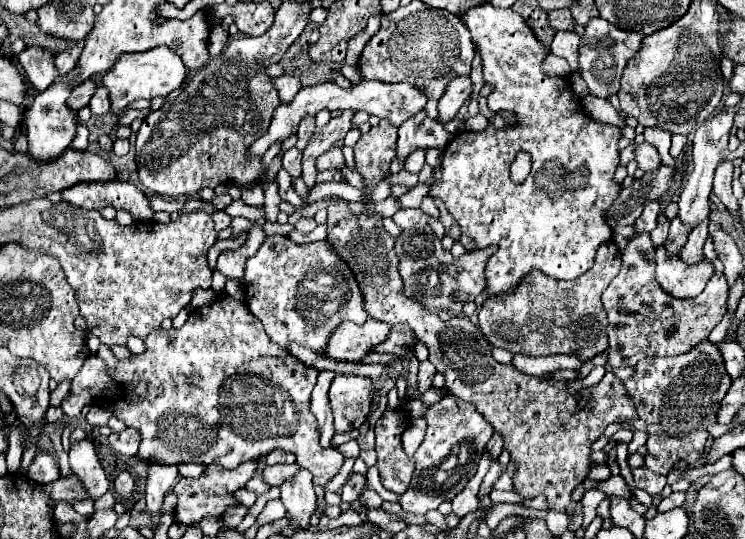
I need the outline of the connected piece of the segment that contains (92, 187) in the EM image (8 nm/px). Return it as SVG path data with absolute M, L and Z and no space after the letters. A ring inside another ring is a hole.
M127 180L75 184L75 188L67 188L67 192L61 192L61 198L85 210L101 210L105 206L129 210L139 222L147 222L153 218L153 210L149 208L149 200L145 198L145 194Z

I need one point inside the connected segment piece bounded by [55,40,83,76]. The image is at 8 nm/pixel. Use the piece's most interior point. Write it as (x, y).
(66, 61)

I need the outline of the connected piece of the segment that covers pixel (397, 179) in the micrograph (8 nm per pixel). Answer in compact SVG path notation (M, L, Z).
M402 169L398 172L398 174L390 173L384 180L389 181L392 184L405 185L409 188L413 188L418 183L418 175L411 174L407 172L405 169Z

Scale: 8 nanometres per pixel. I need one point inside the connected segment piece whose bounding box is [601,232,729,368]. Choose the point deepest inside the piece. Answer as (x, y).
(644, 321)

